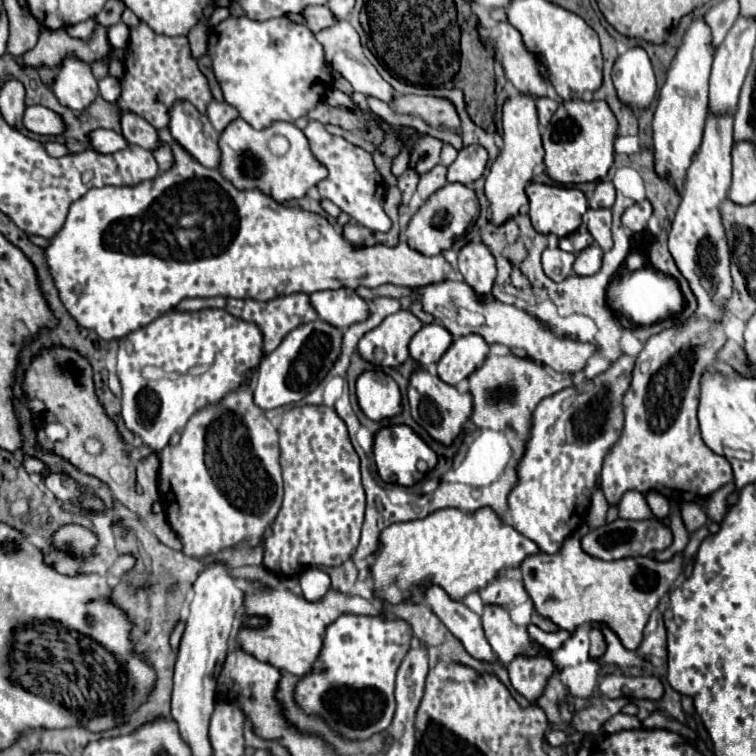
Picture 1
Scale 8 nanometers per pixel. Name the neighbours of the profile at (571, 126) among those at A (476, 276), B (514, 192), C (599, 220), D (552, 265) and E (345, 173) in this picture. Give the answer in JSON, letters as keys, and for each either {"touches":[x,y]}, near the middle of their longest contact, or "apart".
{"A":"apart","B":{"touches":[542,146]},"C":"apart","D":"apart","E":"apart"}

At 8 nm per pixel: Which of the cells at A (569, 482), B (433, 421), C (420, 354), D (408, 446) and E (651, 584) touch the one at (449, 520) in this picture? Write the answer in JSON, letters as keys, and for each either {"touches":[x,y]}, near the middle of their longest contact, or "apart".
{"A":{"touches":[524,536]},"B":"apart","C":"apart","D":"apart","E":{"touches":[526,557]}}

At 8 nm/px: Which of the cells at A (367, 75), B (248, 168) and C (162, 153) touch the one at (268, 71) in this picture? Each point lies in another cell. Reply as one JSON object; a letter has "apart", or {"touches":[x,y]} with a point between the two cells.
{"A":{"touches":[323,52]},"B":{"touches":[268,127]},"C":"apart"}

